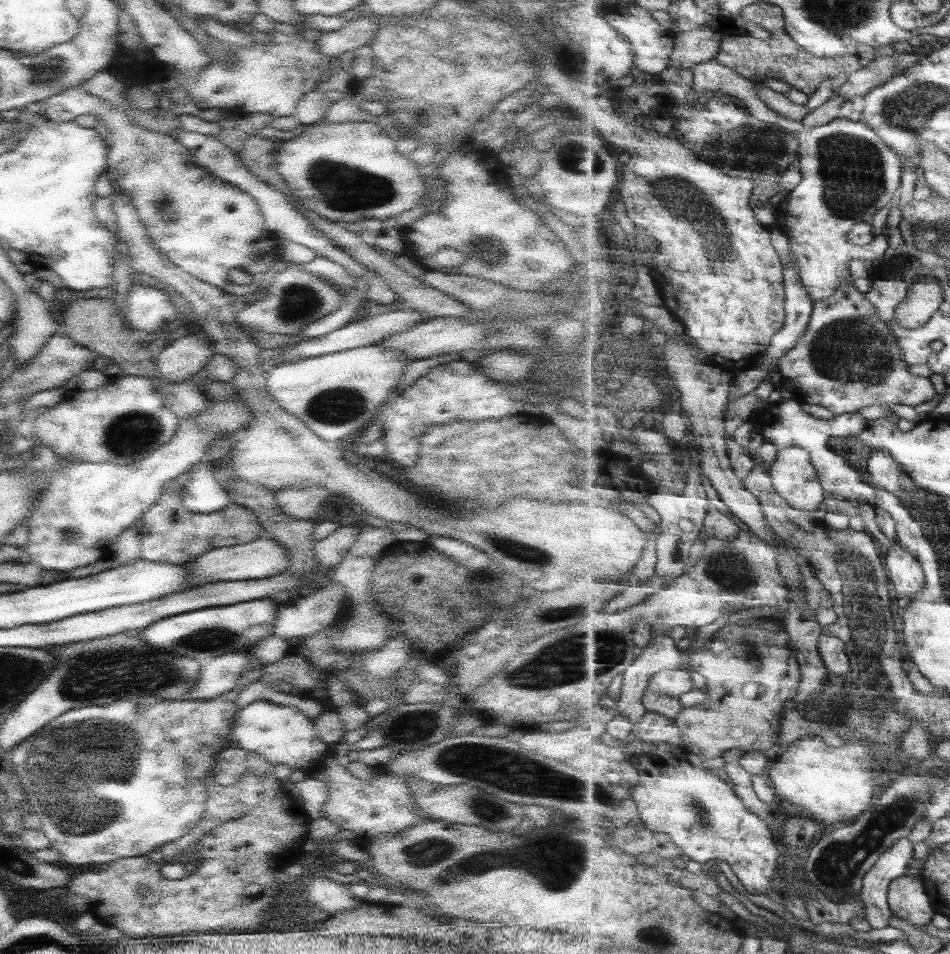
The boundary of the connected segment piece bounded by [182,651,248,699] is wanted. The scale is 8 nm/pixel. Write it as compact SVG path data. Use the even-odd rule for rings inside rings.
M227 652L200 663L199 676L194 688L188 690L183 699L206 699L227 692L239 680L248 665L248 654Z

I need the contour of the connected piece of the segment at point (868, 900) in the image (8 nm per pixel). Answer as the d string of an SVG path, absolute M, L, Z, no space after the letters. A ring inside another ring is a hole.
M903 838L895 842L867 872L862 899L866 908L865 918L875 930L889 926L889 920L894 914L888 903L890 885L908 873L914 857L914 845Z

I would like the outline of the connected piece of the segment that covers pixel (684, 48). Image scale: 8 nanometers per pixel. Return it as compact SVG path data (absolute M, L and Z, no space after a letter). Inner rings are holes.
M705 27L679 32L674 37L671 66L691 70L698 64L715 59L724 36L721 32Z

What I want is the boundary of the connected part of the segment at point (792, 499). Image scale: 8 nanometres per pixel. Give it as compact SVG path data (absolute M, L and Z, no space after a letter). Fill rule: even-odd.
M784 448L778 452L769 470L777 494L789 504L804 511L823 509L821 504L825 500L826 490L808 450Z

